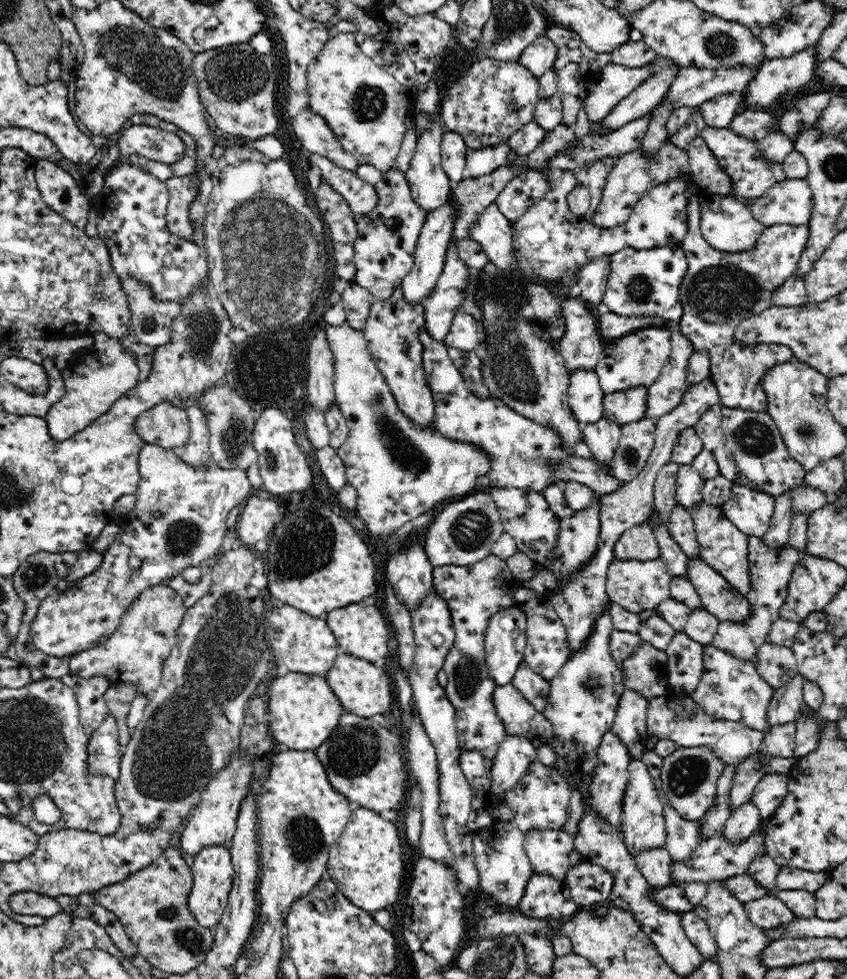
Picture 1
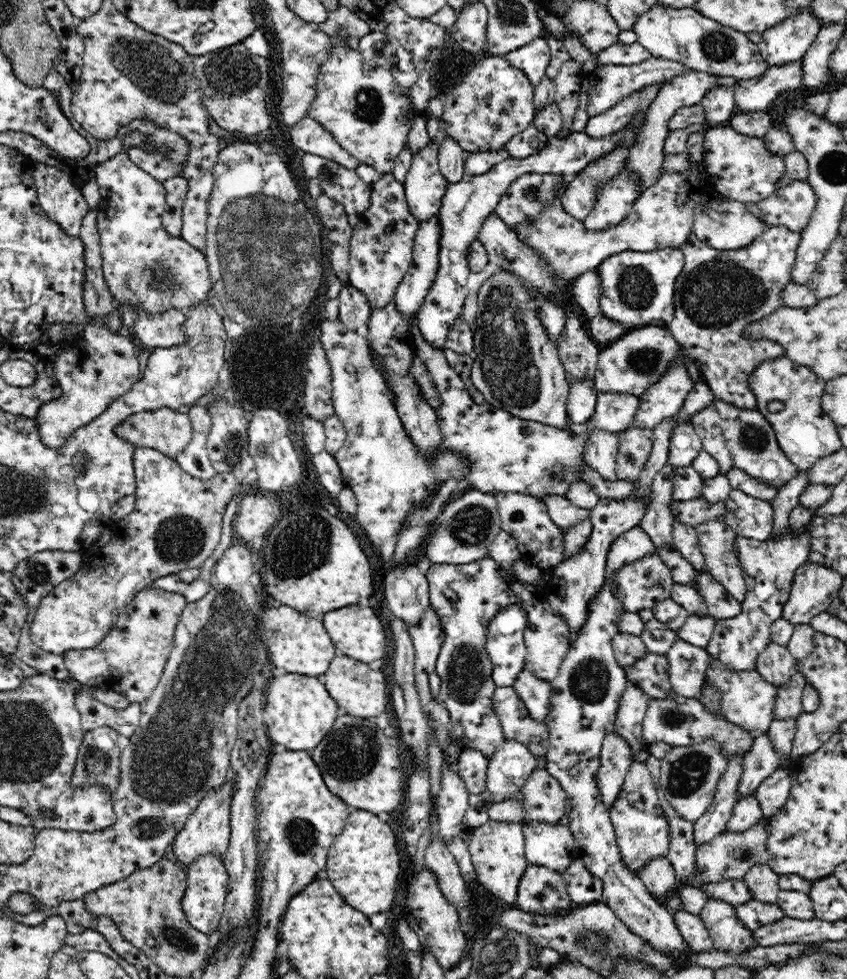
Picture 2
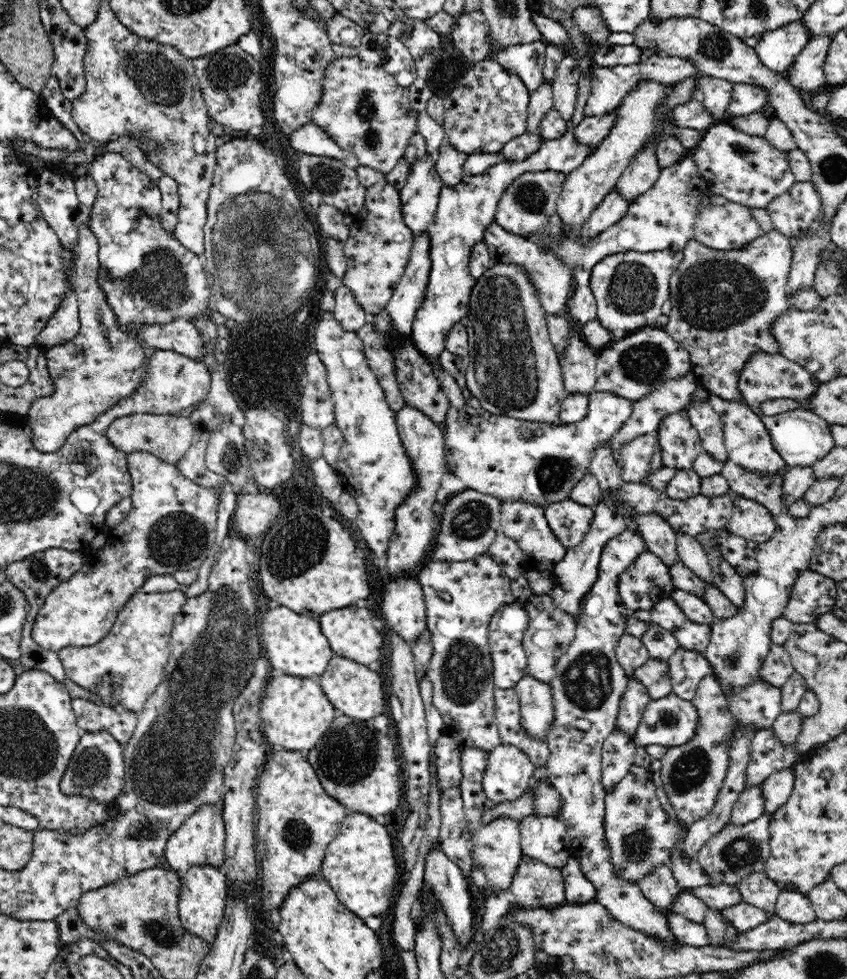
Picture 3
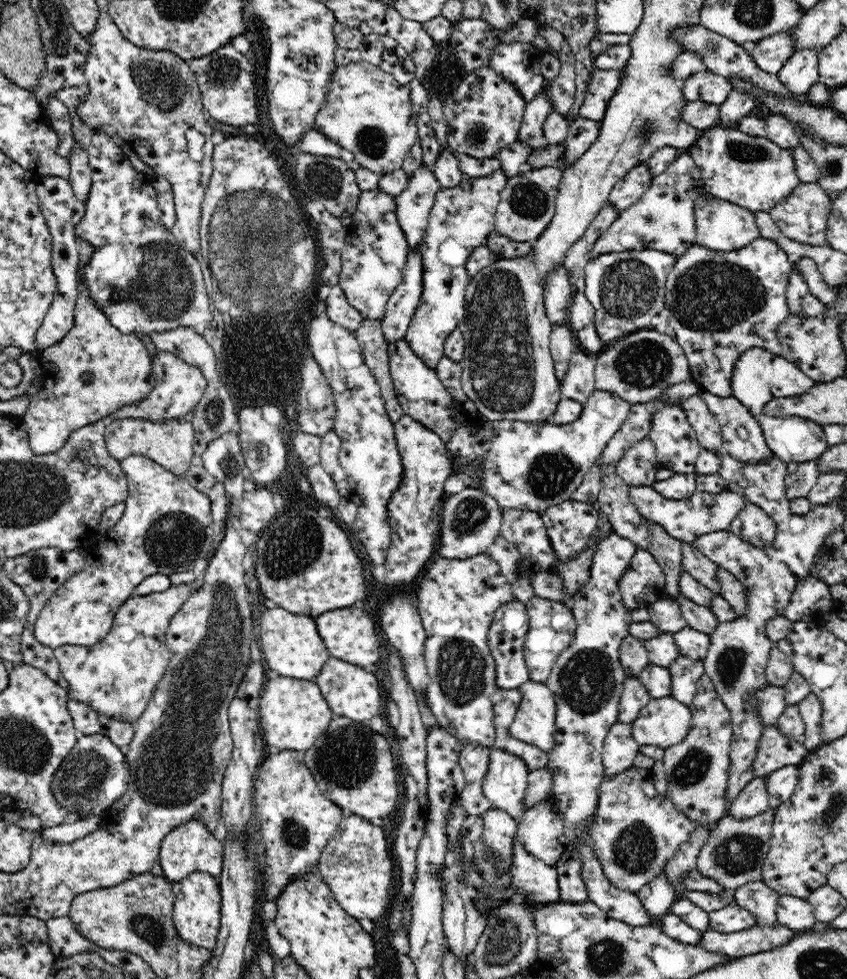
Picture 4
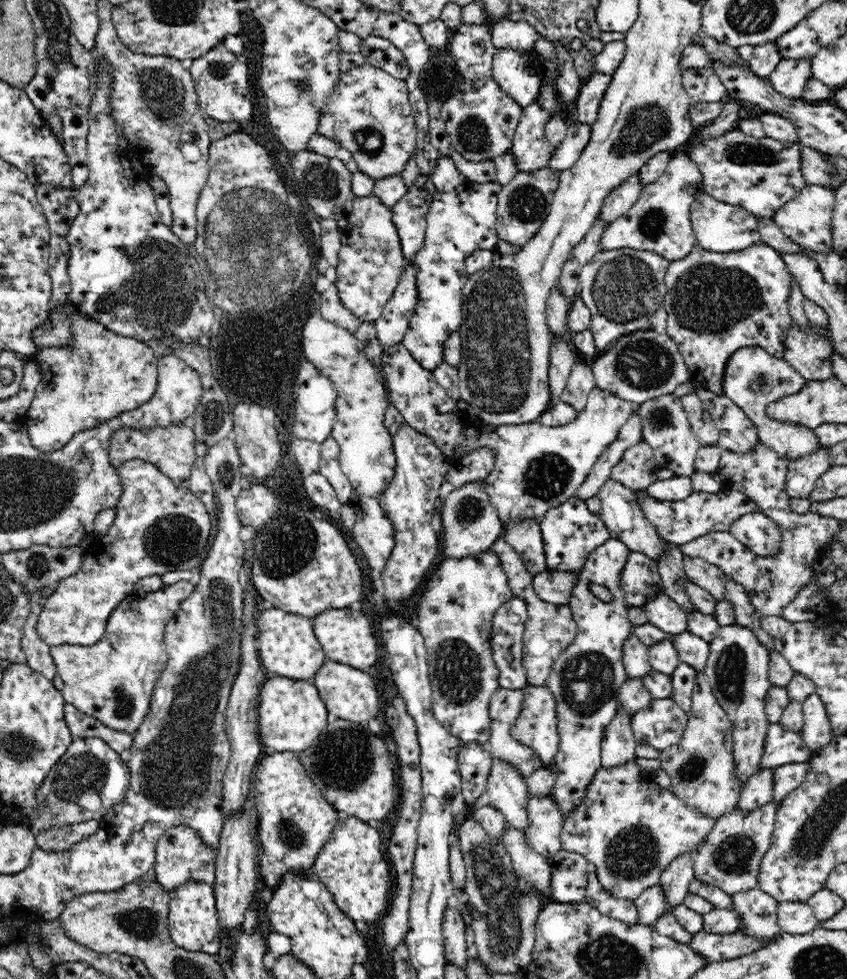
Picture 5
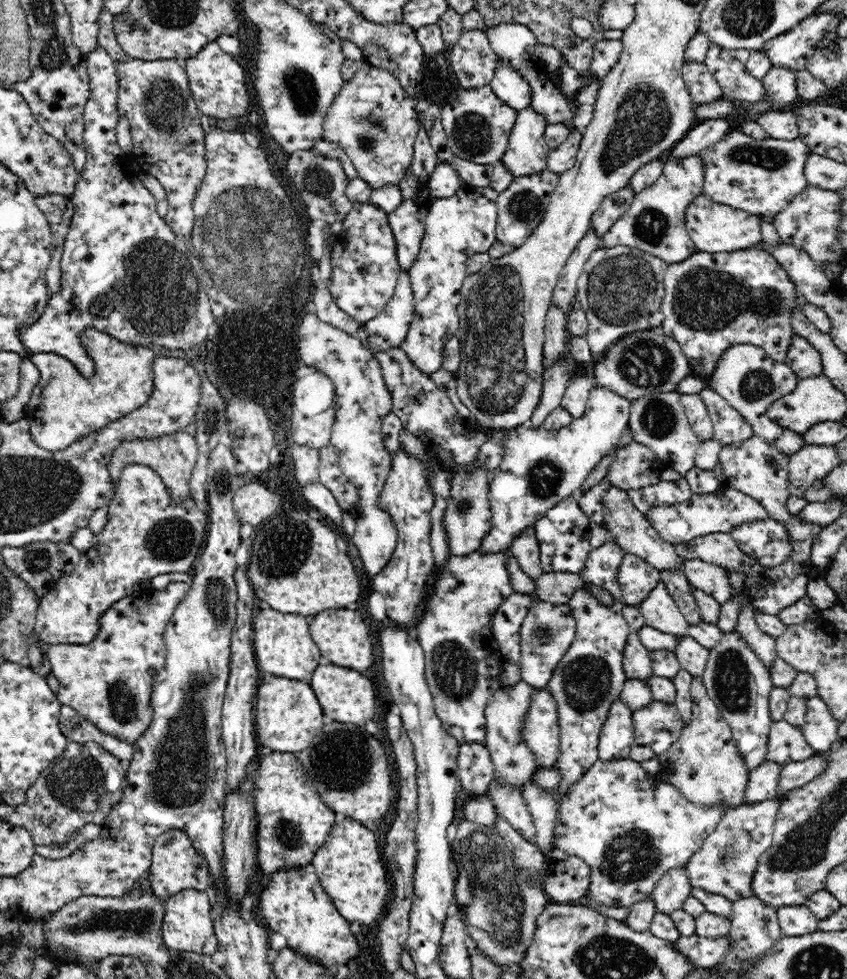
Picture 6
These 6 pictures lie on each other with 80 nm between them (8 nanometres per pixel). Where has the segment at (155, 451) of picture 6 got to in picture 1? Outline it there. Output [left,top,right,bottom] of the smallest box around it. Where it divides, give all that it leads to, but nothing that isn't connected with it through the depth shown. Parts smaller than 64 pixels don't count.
[134,402,192,449]

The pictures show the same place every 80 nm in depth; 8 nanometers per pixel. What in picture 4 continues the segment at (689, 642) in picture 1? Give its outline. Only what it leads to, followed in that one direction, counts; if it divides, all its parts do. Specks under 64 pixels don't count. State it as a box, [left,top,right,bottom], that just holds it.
[670,654,705,706]

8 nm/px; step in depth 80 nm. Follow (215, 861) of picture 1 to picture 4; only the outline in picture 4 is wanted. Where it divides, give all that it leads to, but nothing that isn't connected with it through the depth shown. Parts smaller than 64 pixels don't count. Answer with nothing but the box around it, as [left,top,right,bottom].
[172,872,221,951]

